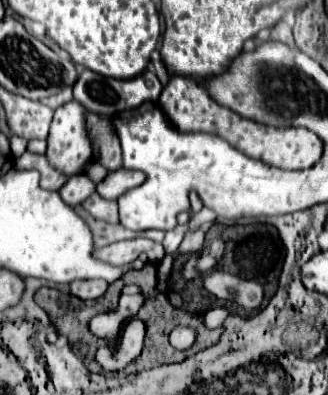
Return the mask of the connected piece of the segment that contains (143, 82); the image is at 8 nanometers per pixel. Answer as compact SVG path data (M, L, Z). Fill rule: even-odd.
M86 69L74 85L74 99L78 103L82 103L90 113L112 117L120 111L140 107L144 101L158 101L160 91L162 91L162 85L160 85L156 73L150 69L146 69L144 73L140 73L134 79L112 79L112 77L104 77L104 75L98 75L98 73Z

